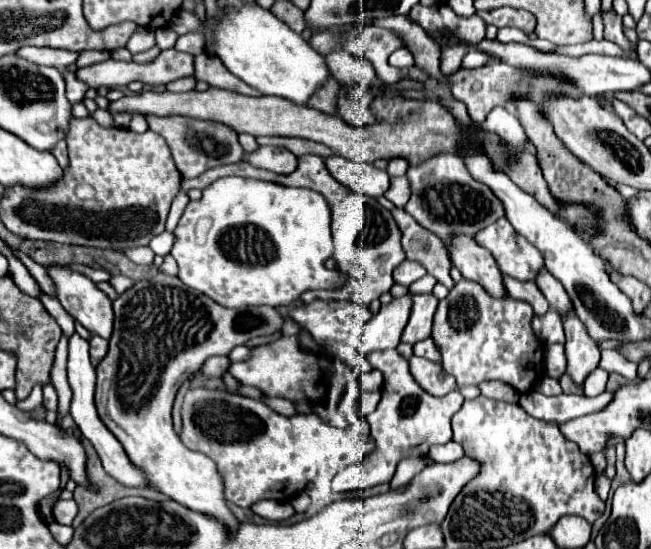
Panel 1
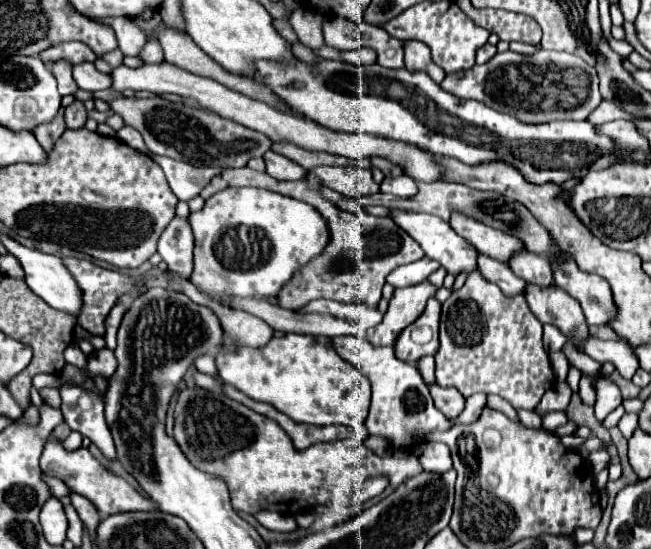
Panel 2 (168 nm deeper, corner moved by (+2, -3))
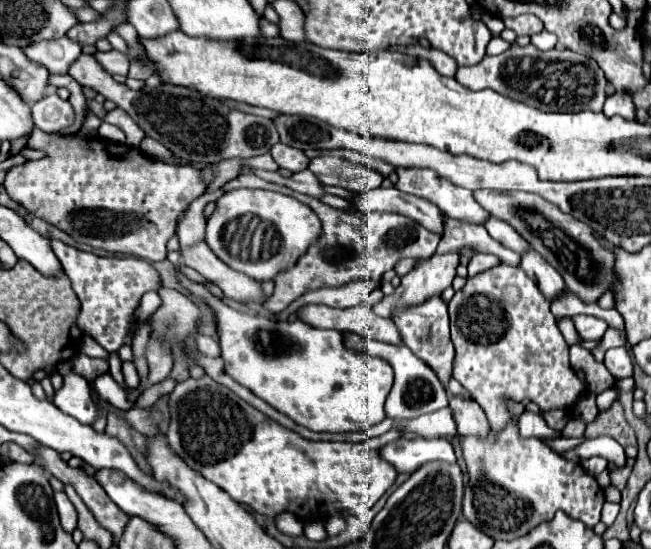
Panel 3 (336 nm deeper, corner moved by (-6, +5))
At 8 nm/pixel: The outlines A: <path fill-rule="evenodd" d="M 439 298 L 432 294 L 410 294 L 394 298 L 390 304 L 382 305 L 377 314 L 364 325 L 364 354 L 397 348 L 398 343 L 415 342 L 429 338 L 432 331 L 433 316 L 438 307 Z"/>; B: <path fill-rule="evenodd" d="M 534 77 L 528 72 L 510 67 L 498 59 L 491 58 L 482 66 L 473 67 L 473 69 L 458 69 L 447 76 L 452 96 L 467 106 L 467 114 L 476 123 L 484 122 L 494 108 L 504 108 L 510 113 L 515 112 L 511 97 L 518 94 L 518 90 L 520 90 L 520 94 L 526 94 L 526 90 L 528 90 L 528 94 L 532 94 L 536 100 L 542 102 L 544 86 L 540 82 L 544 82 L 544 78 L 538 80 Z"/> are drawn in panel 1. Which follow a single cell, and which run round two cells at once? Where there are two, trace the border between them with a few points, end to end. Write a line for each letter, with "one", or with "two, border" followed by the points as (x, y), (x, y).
A: two, border (411, 295), (411, 306), (408, 319), (400, 334), (401, 340)
B: one

